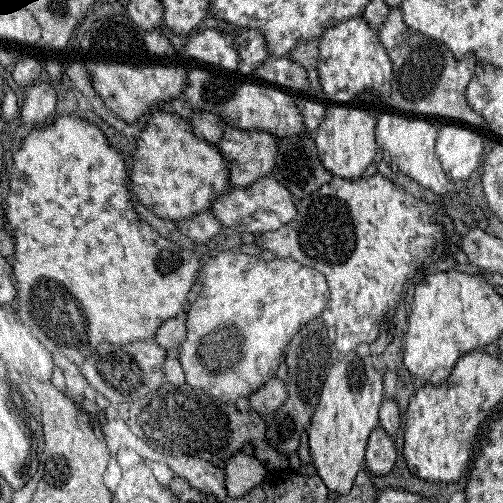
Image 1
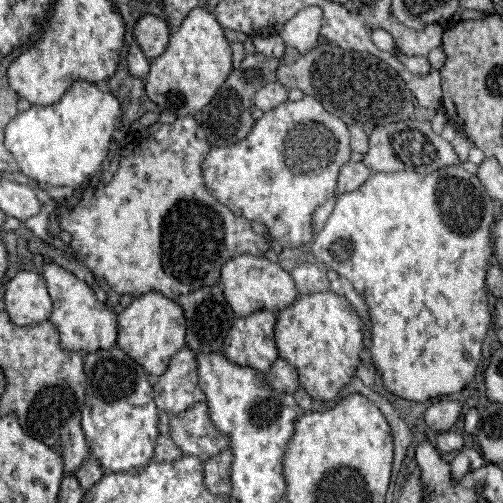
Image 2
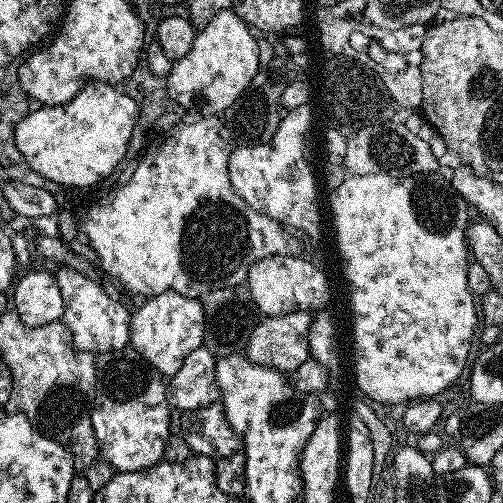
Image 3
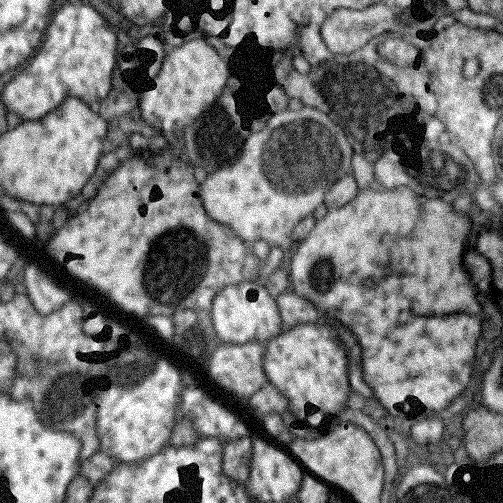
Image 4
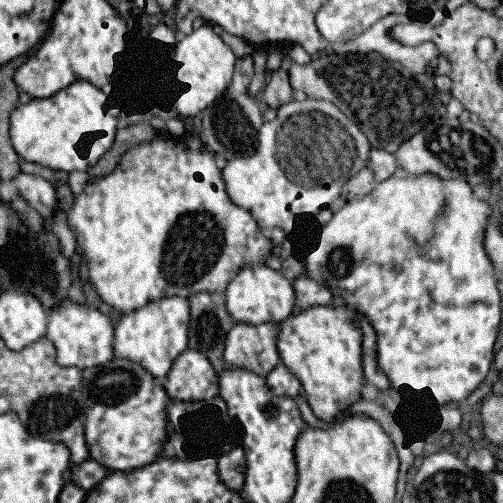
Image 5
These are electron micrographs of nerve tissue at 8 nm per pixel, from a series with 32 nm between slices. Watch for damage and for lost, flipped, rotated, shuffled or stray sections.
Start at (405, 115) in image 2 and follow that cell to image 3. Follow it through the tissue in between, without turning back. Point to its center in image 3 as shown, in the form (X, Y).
(345, 95)

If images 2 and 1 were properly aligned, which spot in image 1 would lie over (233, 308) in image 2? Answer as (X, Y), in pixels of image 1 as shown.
(275, 181)

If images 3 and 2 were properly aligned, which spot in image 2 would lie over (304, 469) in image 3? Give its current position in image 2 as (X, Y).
(288, 470)

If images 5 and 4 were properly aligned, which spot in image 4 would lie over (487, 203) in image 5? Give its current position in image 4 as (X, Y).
(462, 220)

